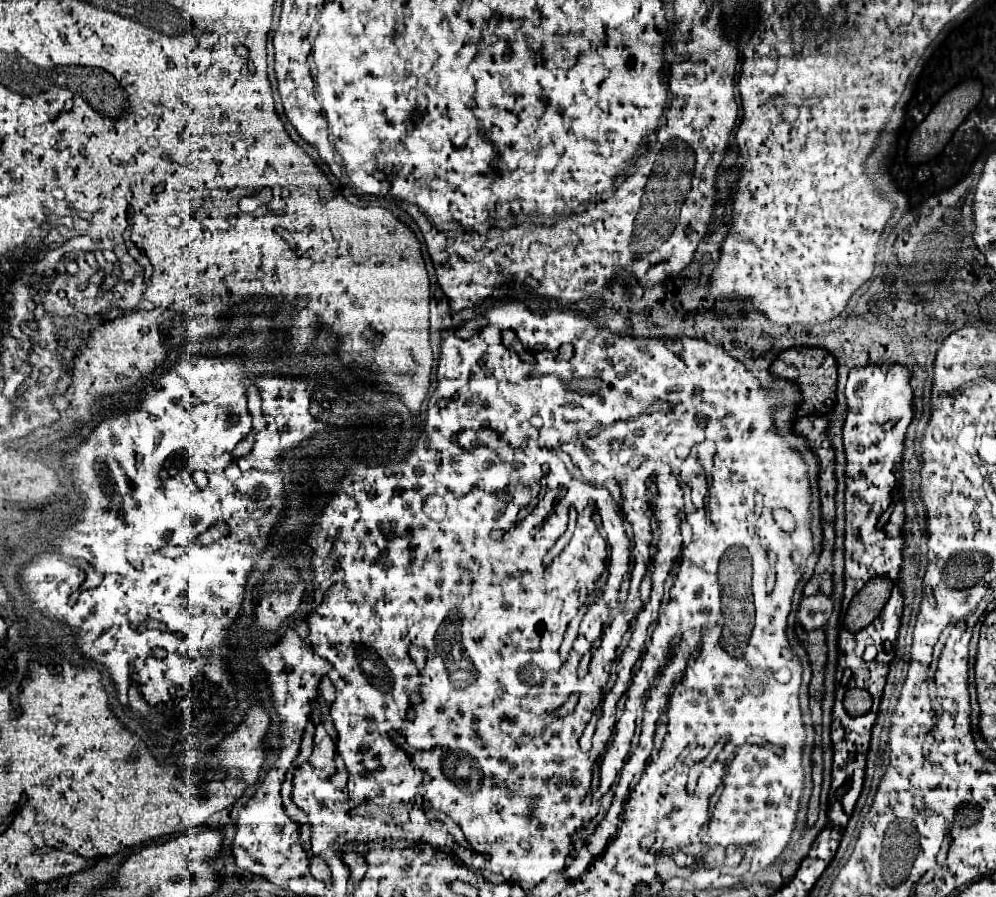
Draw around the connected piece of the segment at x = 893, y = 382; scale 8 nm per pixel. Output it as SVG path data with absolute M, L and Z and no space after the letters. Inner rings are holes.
M868 363L862 367L854 367L850 371L846 383L846 399L848 399L848 417L844 423L844 449L846 449L846 591L844 591L844 607L854 597L854 591L876 575L886 573L886 557L902 557L902 523L904 523L904 507L892 509L892 493L902 479L902 453L908 425L914 417L914 389L910 385L912 371L902 363L888 363L886 371L882 365ZM892 543L898 547L892 551Z

